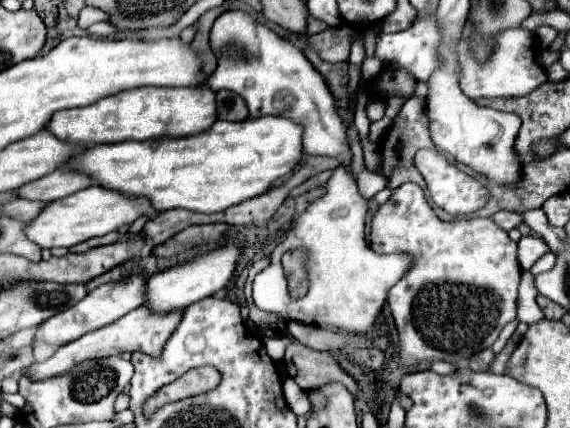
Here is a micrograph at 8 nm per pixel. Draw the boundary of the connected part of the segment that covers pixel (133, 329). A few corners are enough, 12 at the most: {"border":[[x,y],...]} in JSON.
{"border":[[136,308],[22,370],[50,380],[122,352],[160,356],[182,312]]}

